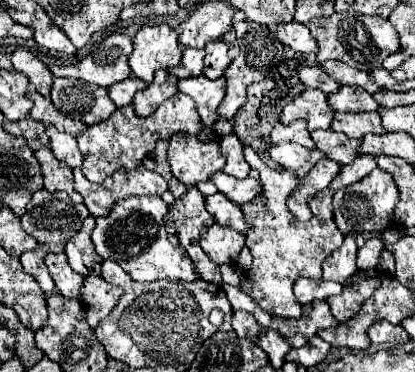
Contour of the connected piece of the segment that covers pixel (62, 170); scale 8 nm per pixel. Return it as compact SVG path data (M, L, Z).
M39 148L35 152L35 158L41 164L41 172L43 172L47 192L61 192L63 190L71 196L71 200L81 202L81 196L73 188L73 184L75 184L73 172L71 172L71 168L67 168L67 164L57 160L49 148Z

